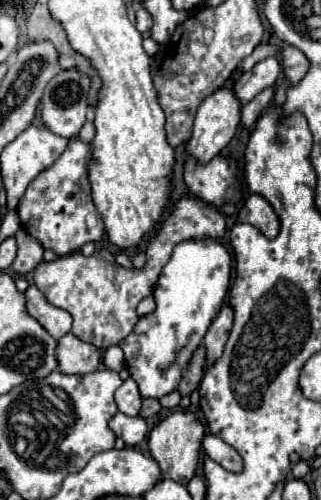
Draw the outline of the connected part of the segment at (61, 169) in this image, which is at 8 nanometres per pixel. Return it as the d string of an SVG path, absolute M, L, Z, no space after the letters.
M73 137L69 139L69 145L67 149L63 151L63 155L47 169L43 171L37 179L33 179L25 191L25 195L21 197L19 205L17 205L17 213L19 213L19 219L21 219L21 225L31 233L35 235L41 245L45 249L53 249L57 255L67 255L67 253L73 253L73 251L79 251L85 243L89 241L99 241L105 233L105 225L103 225L103 219L99 215L99 211L95 209L93 205L93 199L91 199L91 185L89 185L89 169L87 169L87 163L91 159L91 149L93 145L81 141L79 137Z

